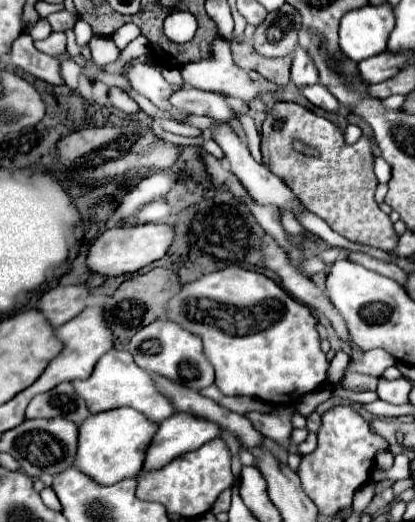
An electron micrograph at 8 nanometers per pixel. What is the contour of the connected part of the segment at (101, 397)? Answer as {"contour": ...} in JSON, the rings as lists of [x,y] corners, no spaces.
{"contour":[[[112,348],[108,354],[104,354],[104,358],[100,358],[100,362],[96,364],[96,370],[92,372],[92,376],[88,380],[74,380],[72,386],[86,400],[86,406],[92,414],[120,408],[120,406],[132,406],[132,408],[140,410],[142,414],[148,414],[148,418],[152,418],[152,422],[162,422],[164,418],[168,418],[174,412],[168,398],[164,398],[152,386],[150,374],[146,370],[142,370],[140,366],[136,366],[132,354],[128,350]]]}

